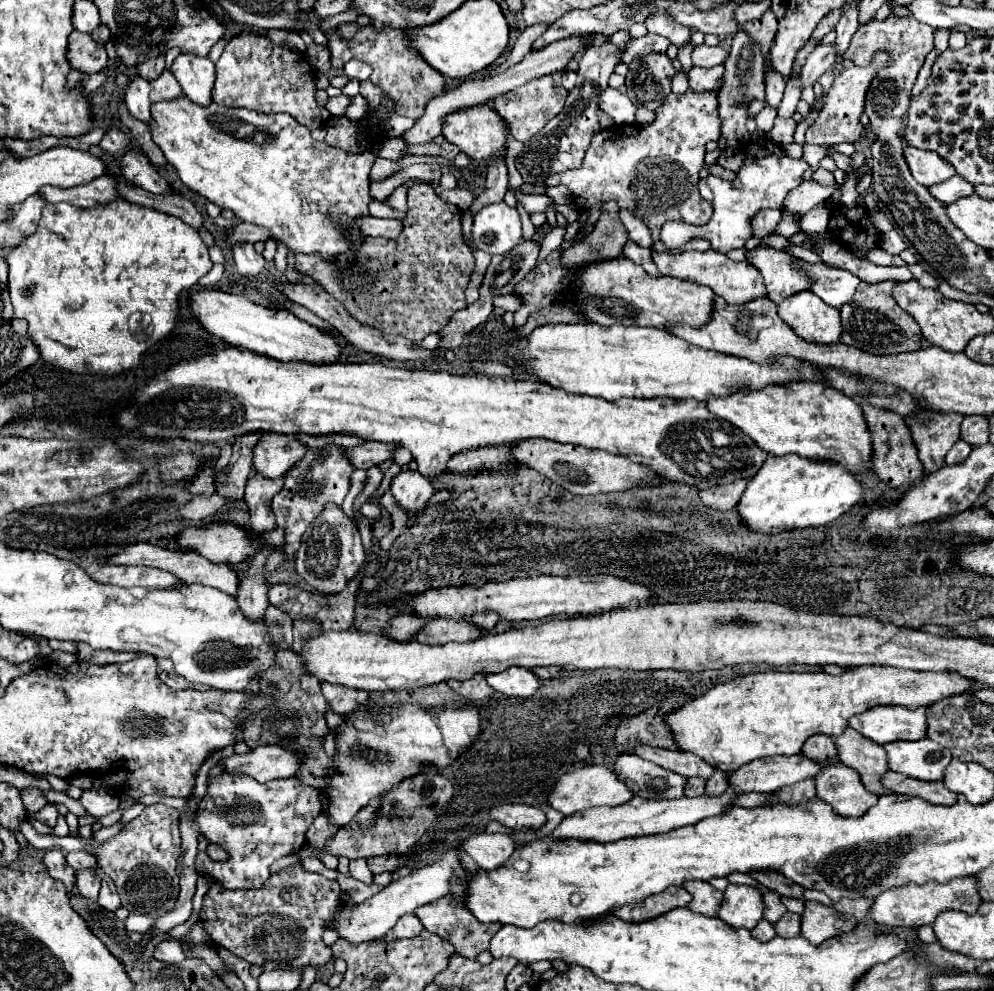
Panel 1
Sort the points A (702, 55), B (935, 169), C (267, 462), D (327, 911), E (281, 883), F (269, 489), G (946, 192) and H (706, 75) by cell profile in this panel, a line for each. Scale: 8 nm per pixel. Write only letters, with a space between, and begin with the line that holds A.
A
B
C
D E
F
G
H

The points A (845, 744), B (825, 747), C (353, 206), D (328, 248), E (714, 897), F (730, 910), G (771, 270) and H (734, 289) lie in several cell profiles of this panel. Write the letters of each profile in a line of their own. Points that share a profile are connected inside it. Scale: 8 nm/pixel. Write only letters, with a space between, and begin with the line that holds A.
A
B
C D
E
F
G
H

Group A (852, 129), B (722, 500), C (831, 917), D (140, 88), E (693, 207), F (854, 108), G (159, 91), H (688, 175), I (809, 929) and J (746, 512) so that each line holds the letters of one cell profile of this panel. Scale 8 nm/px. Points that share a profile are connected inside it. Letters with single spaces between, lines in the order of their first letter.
A F
B
C I
D
E H
G
J

